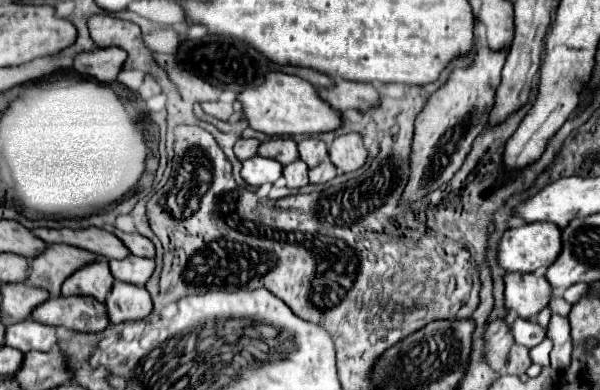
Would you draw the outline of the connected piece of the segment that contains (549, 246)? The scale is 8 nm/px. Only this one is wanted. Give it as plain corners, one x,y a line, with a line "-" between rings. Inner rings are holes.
531,222
521,228
511,228
503,234
499,244
499,264
507,272
535,272
547,268
561,252
561,228
549,222

